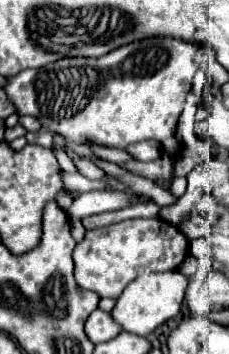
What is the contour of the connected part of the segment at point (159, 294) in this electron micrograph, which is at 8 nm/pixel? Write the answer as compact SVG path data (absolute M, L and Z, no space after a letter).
M179 271L143 273L125 287L125 291L117 299L117 305L115 305L115 309L111 313L113 313L115 321L119 325L123 325L123 331L147 337L151 331L155 331L167 319L179 315L179 311L183 307L185 289L187 289L187 277L183 273L179 273Z

